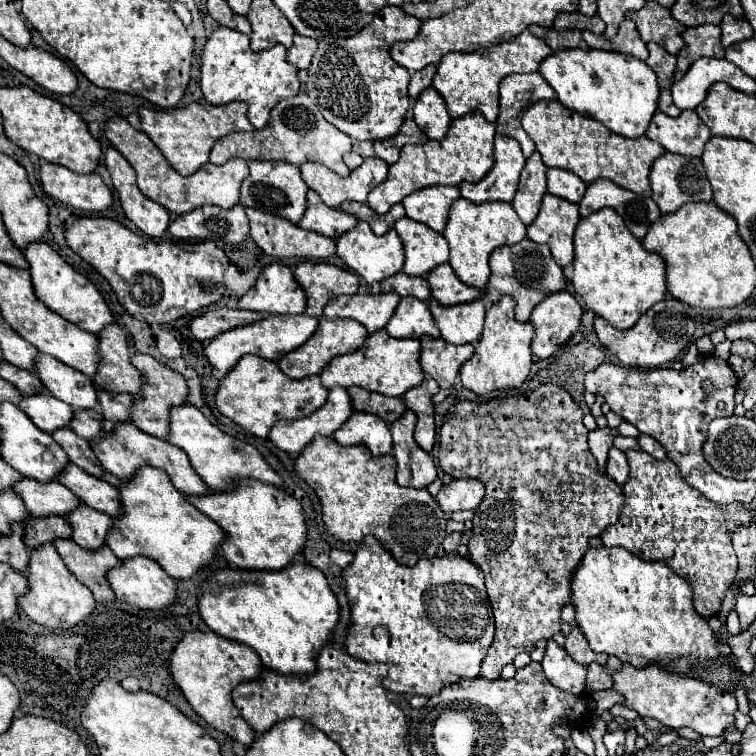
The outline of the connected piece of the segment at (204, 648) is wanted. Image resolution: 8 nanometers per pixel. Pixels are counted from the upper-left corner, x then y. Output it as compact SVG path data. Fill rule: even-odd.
M186 632L182 640L174 646L170 656L170 674L184 698L190 702L196 714L200 714L210 726L228 734L244 746L254 742L254 730L244 722L236 706L232 704L232 688L240 682L256 680L262 670L260 656L246 644L232 642L214 632Z

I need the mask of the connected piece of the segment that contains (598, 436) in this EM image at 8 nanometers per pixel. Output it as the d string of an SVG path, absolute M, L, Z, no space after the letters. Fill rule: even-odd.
M596 428L592 432L588 432L588 444L590 444L590 452L596 458L598 464L598 472L606 474L606 460L608 460L608 450L612 448L612 440L614 436L618 436L618 432L614 428Z

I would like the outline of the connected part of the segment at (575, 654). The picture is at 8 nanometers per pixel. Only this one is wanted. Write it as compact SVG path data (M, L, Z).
M572 626L572 632L566 636L566 642L564 642L564 650L572 656L572 660L576 660L578 664L592 664L592 662L598 662L598 664L604 664L606 662L606 656L604 654L596 654L588 648L588 642L584 640L582 632L576 630L576 626Z

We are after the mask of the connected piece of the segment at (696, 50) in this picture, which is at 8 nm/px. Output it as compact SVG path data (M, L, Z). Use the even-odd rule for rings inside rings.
M702 24L696 28L688 28L682 38L686 42L686 48L678 54L678 66L674 72L674 80L682 80L686 70L702 56L708 58L724 58L724 46L720 42L720 26L714 24Z

